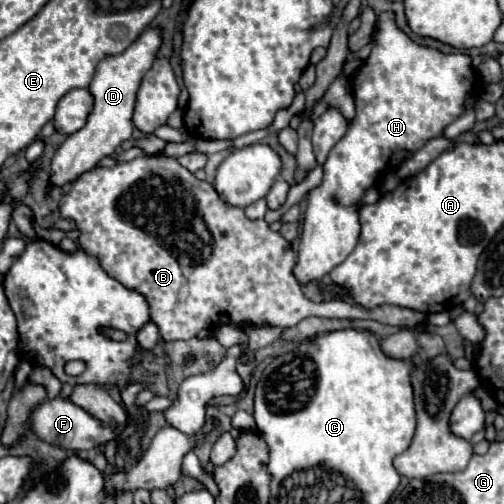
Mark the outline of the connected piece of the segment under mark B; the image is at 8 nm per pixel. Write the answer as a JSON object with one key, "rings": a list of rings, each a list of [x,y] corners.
{"rings":[[[153,155],[153,157],[139,157],[133,161],[125,161],[119,163],[115,167],[97,167],[89,173],[83,173],[71,187],[71,191],[67,195],[63,195],[61,199],[61,217],[69,217],[75,219],[77,227],[81,229],[79,235],[79,245],[85,253],[99,257],[103,269],[107,269],[107,273],[111,273],[111,277],[115,277],[117,281],[121,281],[123,285],[127,285],[129,289],[135,289],[139,293],[143,293],[151,305],[151,321],[159,327],[159,333],[163,337],[163,341],[177,341],[177,339],[193,339],[201,329],[215,329],[221,325],[233,325],[233,327],[241,327],[245,331],[255,329],[255,327],[263,327],[263,325],[271,325],[271,327],[293,327],[299,321],[303,321],[309,315],[319,315],[319,317],[337,317],[337,319],[373,319],[379,321],[383,325],[393,325],[393,327],[413,327],[419,321],[423,321],[427,315],[415,311],[415,309],[403,309],[403,307],[395,307],[395,305],[379,305],[375,309],[363,309],[359,305],[351,305],[345,299],[329,299],[323,303],[311,303],[303,297],[301,293],[301,285],[295,281],[295,277],[291,275],[291,269],[295,267],[295,259],[297,253],[291,249],[291,243],[277,231],[273,231],[269,227],[269,223],[265,219],[247,219],[243,209],[235,209],[229,205],[223,205],[223,201],[219,201],[219,195],[215,193],[213,185],[207,181],[199,181],[189,169],[181,167],[175,159],[163,157],[163,155]]]}

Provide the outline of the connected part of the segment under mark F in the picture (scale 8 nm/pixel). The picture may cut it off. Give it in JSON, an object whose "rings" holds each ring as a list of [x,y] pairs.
{"rings":[[[61,397],[53,401],[45,401],[43,405],[39,405],[39,409],[35,409],[35,413],[31,413],[31,429],[39,439],[71,451],[95,449],[99,445],[107,445],[109,441],[117,439],[113,427],[103,425],[99,419],[91,417],[85,409],[81,409],[71,401],[63,401]]]}

